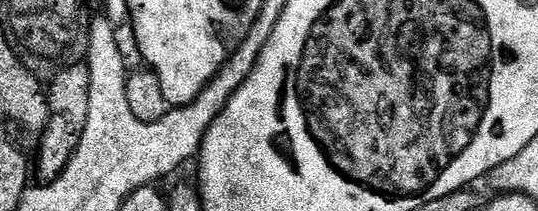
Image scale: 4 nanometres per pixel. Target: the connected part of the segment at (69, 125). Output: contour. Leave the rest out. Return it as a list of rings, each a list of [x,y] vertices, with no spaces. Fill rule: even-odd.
[[[84,63],[70,65],[54,75],[47,88],[49,99],[49,121],[38,141],[38,179],[49,183],[55,181],[71,162],[72,155],[80,145],[84,129],[87,126],[89,110],[89,92],[91,90],[90,69]]]

